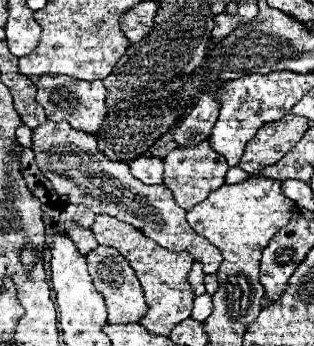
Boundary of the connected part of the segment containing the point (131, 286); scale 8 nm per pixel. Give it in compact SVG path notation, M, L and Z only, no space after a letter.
M99 245L97 249L93 249L93 253L87 253L87 267L89 267L89 275L93 277L95 289L105 297L109 323L135 323L147 315L149 305L145 303L141 283L135 271L127 265L127 259L117 249Z

